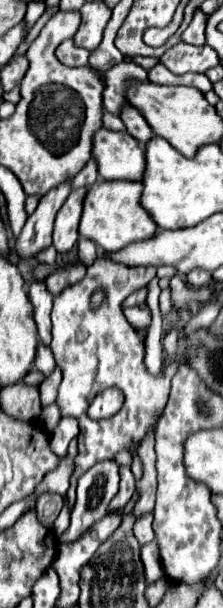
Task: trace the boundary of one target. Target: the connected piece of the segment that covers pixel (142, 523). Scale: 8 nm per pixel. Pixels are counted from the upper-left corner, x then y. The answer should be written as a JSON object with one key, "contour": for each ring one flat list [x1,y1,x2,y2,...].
{"contour":[[144,513,144,515,140,515,140,517,136,519,136,523,134,523,134,535,136,535,136,539,138,539,142,545,154,539,152,513]]}

